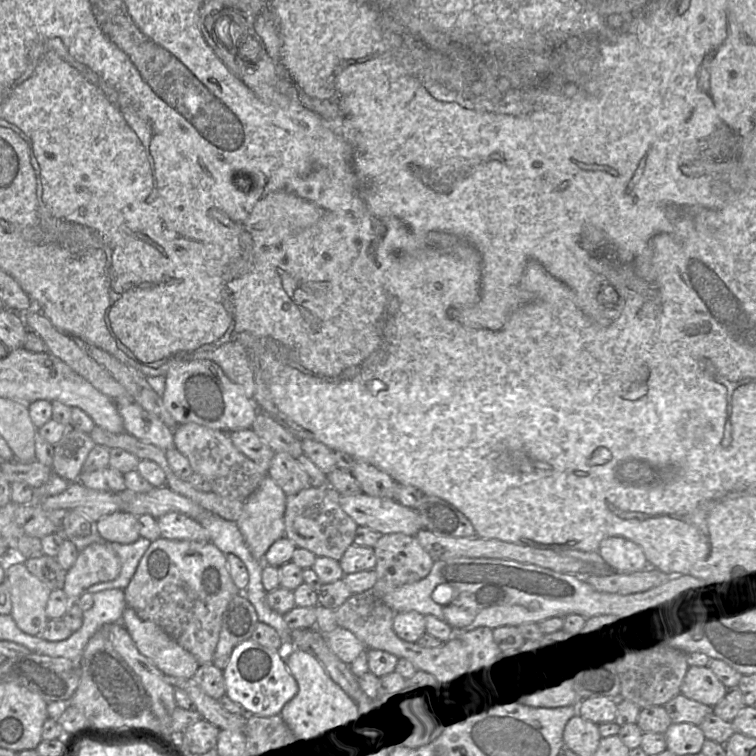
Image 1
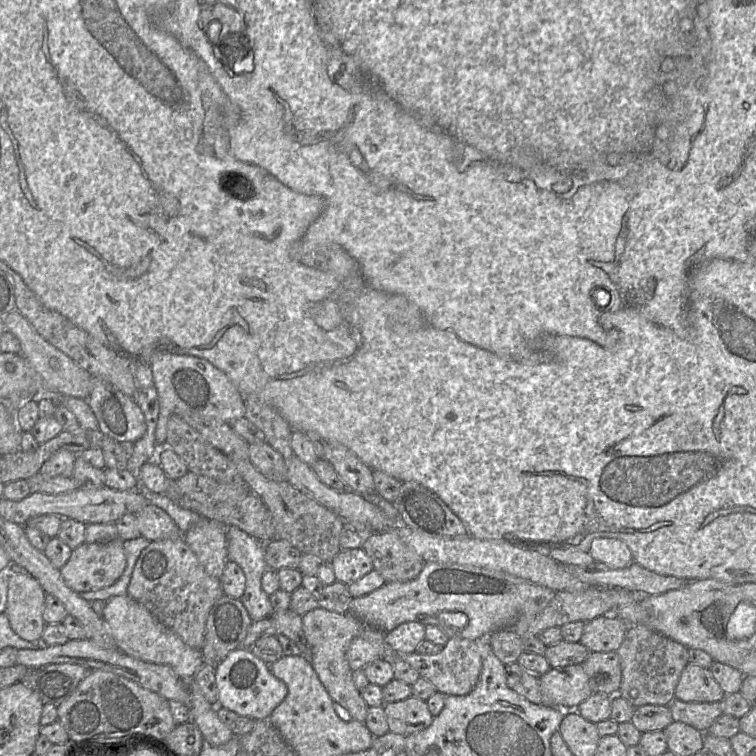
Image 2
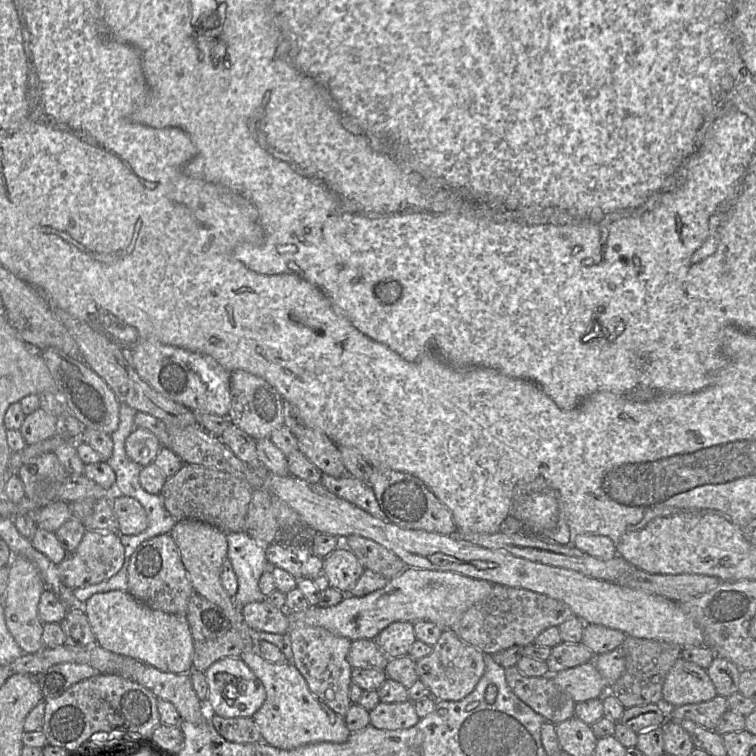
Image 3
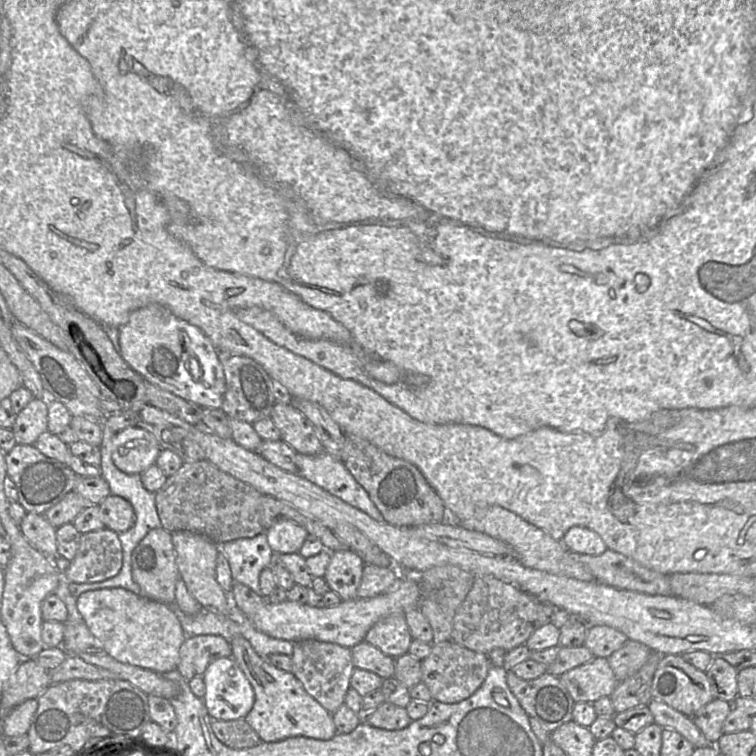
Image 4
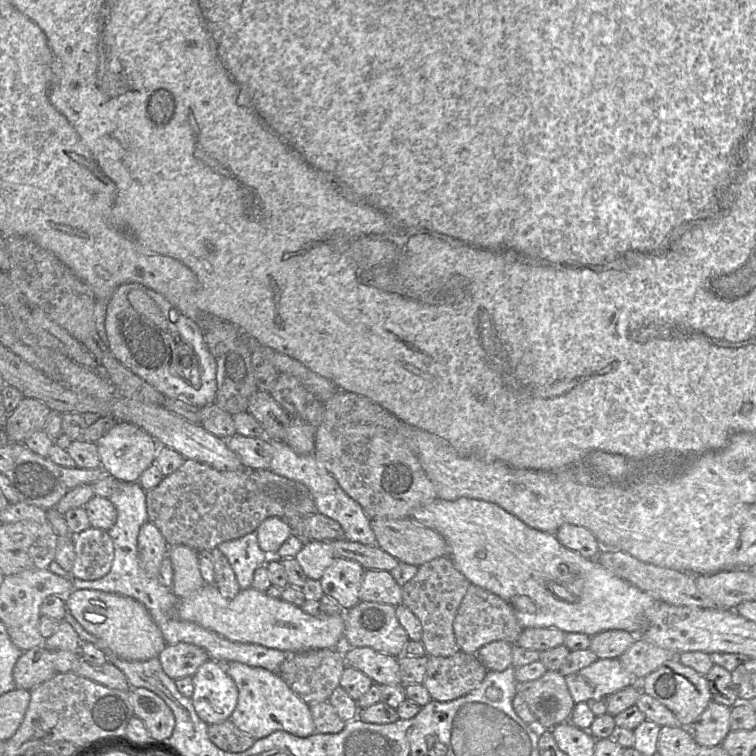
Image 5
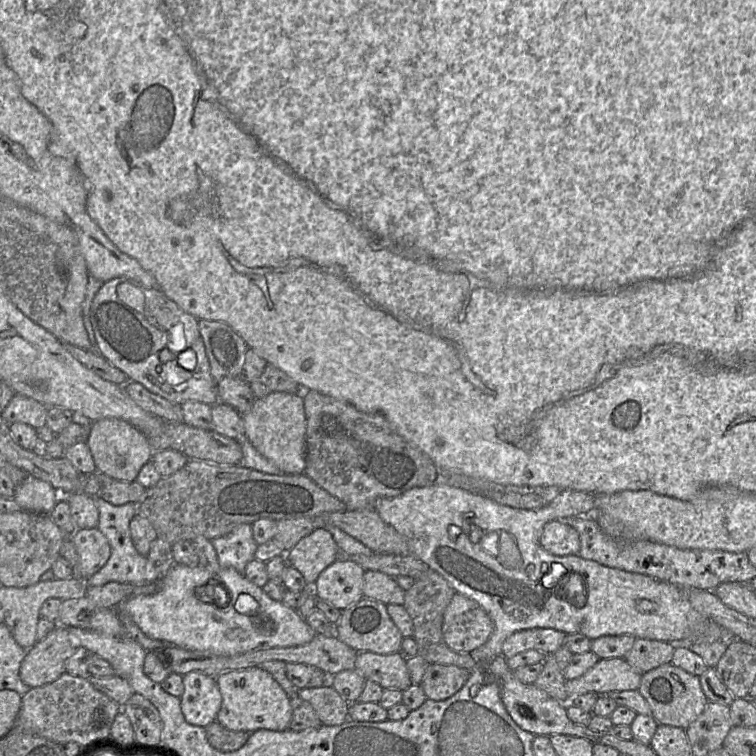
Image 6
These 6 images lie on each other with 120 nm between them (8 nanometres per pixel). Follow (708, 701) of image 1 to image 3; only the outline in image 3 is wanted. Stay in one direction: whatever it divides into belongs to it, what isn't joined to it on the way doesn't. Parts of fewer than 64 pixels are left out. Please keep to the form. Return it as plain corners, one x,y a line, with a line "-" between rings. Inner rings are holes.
680,658
665,680
662,705
675,708
707,702
716,696
716,688
707,670

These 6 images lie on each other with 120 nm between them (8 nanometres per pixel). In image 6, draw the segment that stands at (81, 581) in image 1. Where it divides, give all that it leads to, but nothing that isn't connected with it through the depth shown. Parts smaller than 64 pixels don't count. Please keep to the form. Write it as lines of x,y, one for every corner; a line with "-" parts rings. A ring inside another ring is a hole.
97,527
77,529
68,536
78,555
80,578
88,579
108,561
111,554
109,541

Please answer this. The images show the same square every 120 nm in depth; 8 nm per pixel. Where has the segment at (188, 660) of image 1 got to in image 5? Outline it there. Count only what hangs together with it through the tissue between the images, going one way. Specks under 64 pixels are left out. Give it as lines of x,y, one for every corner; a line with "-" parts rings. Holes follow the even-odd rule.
74,589
64,597
66,607
79,624
102,640
113,654
124,660
146,661
156,658
167,646
161,629
148,609
134,598
86,589

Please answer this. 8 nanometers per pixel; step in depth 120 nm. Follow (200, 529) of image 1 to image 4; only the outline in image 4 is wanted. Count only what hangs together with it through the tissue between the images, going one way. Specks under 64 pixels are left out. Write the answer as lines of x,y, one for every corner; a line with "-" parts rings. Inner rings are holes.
110,494
98,505
103,514
106,529
121,533
134,525
135,512
131,503
126,499

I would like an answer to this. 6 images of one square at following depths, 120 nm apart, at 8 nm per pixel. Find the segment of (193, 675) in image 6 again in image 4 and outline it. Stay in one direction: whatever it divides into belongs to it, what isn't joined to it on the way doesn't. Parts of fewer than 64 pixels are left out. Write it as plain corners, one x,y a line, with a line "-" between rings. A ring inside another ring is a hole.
224,657
211,662
202,678
205,683
203,703
210,717
222,721
244,719
253,708
255,702
253,687
233,657

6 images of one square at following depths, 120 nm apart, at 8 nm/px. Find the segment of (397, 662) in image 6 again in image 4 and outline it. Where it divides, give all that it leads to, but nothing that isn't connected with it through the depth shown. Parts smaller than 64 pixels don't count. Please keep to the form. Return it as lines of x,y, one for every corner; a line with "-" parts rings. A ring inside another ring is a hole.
365,641
351,648
351,657
355,668
373,672
382,679
394,676
395,659

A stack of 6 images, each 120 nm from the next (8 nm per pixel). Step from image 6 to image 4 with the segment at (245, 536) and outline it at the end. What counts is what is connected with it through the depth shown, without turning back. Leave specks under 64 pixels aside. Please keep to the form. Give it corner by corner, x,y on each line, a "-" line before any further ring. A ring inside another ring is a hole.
266,534
226,542
220,546
220,553
229,562
234,582
259,594
260,573
274,561
274,552
268,544

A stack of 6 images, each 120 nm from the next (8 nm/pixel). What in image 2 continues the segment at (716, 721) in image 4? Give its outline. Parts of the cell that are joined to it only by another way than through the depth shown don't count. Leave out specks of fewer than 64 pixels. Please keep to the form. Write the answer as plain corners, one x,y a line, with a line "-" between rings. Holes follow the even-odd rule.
674,699
669,707
674,721
688,724
703,733
723,714
722,701
694,703

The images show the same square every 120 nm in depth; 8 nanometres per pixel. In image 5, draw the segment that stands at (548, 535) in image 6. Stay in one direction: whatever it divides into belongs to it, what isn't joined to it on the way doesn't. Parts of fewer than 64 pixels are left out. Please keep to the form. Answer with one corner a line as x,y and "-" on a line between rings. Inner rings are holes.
563,524
556,531
555,537
561,545
584,558
596,559
602,550
594,535
582,526

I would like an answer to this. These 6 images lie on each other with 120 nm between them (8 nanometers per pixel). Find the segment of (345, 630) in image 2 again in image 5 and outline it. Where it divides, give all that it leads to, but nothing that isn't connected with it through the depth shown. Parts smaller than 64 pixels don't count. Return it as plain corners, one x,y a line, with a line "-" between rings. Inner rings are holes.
343,649
298,652
291,658
297,668
295,681
288,684
291,690
307,704
327,702
347,666

